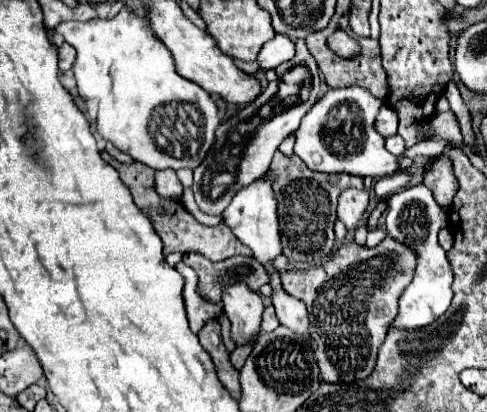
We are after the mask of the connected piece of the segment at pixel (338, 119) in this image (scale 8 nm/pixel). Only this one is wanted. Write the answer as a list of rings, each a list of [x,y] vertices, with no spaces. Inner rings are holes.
[[[350,85],[328,89],[310,109],[310,113],[302,119],[296,135],[294,153],[314,171],[322,173],[352,173],[358,177],[374,177],[382,179],[394,175],[400,167],[398,161],[402,157],[414,159],[419,156],[439,156],[447,146],[445,140],[425,140],[406,149],[400,157],[392,155],[386,145],[384,137],[376,131],[376,115],[382,107],[382,99],[374,97],[368,89]]]

